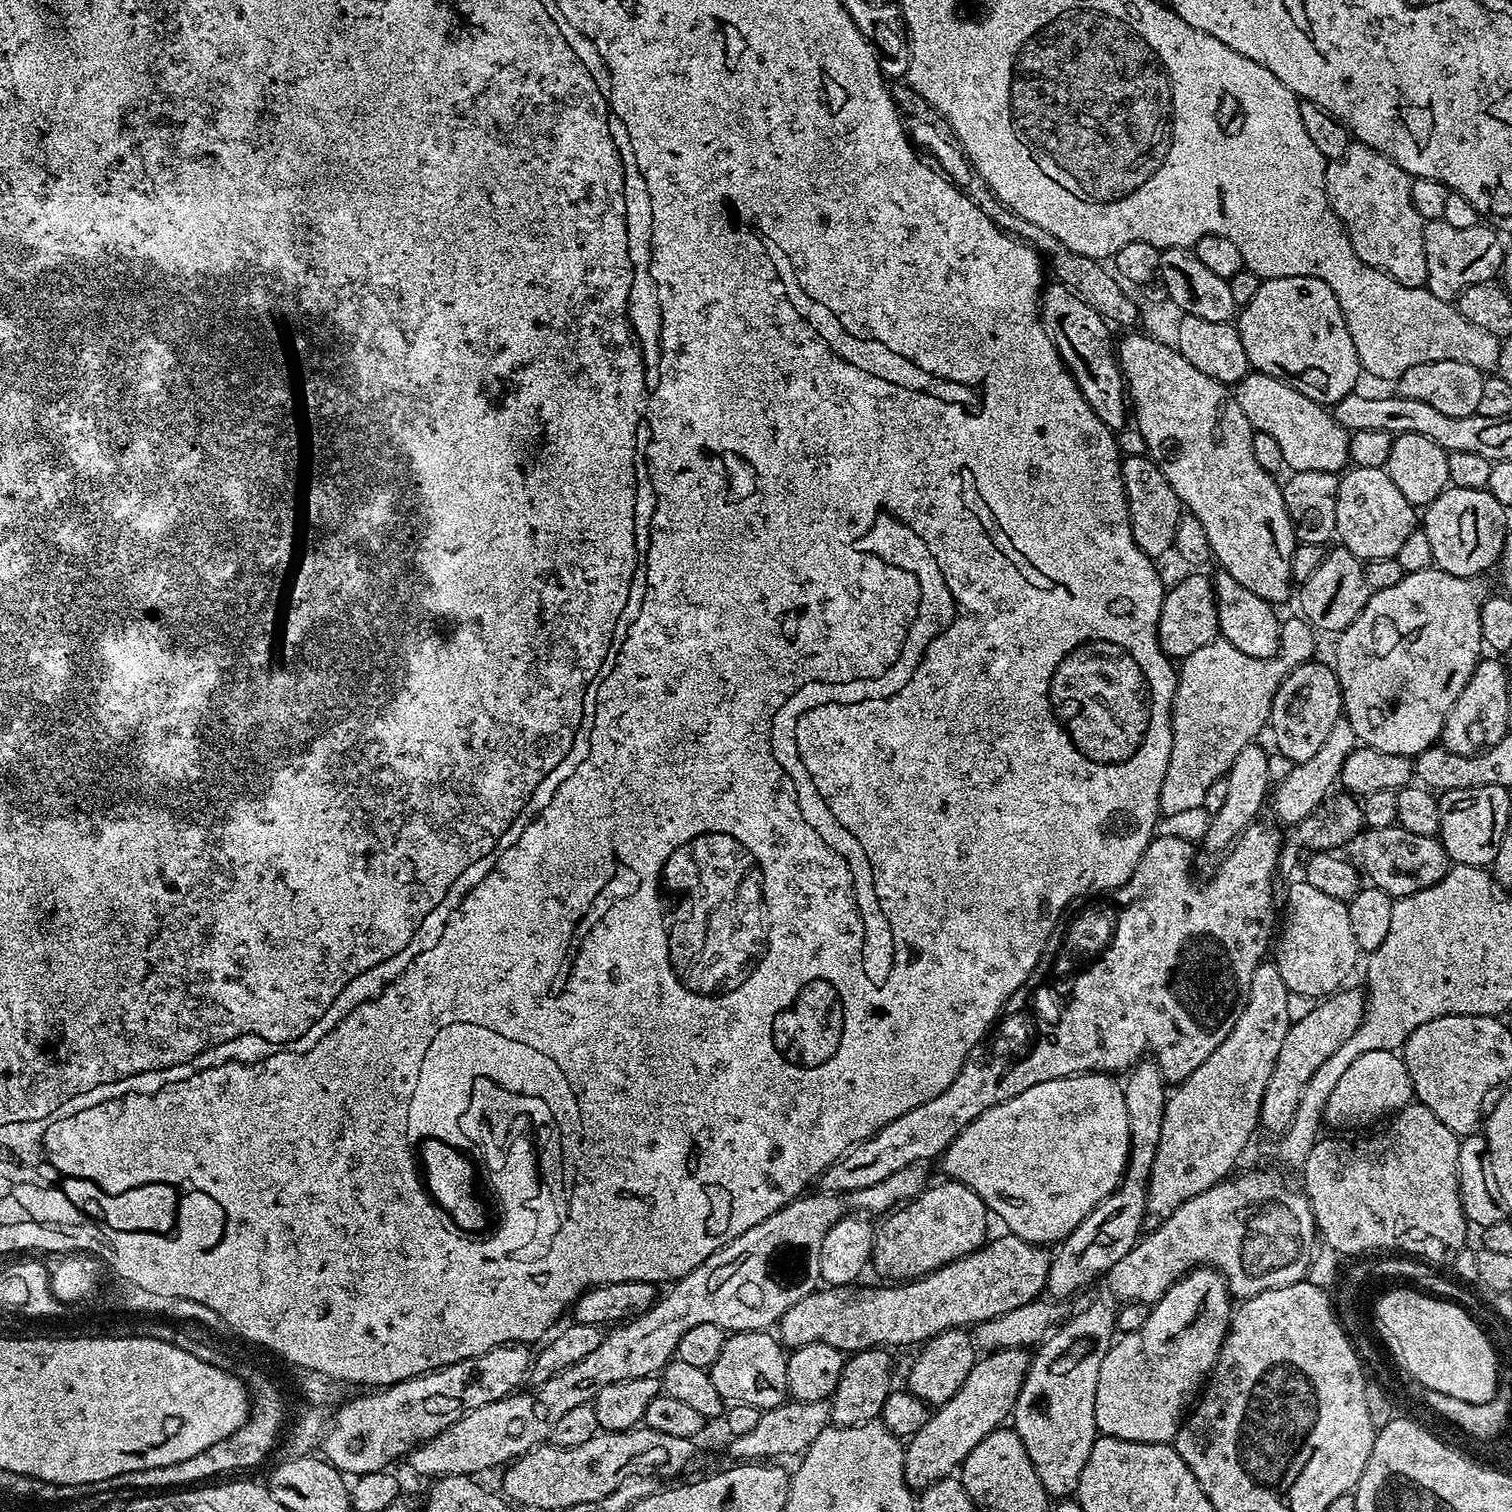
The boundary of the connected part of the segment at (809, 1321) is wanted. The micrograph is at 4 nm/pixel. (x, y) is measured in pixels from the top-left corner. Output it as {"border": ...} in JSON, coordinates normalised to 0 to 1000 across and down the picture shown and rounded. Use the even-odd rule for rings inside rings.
{"border":[[[663,817],[610,845],[595,851],[567,854],[543,851],[517,869],[515,886],[521,893],[538,888],[548,889],[559,896],[573,892],[593,893],[595,889],[608,890],[629,878],[640,879],[678,864],[692,853],[696,828],[673,817]]]}

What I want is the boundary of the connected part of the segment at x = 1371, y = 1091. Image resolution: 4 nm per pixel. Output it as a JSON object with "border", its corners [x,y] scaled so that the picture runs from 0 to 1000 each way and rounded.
{"border":[[[904,695],[899,698],[890,706],[890,708],[882,718],[882,723],[876,732],[876,743],[882,745],[902,745],[909,739],[925,735],[933,729],[936,726],[932,708],[930,708],[928,699],[921,695]]]}

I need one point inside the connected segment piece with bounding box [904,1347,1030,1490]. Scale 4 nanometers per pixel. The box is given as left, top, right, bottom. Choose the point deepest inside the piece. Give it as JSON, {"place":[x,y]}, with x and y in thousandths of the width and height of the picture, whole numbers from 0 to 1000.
{"place":[651,927]}

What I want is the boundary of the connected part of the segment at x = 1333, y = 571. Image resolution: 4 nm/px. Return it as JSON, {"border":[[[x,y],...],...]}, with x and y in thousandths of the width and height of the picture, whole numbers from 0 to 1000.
{"border":[[[888,361],[883,362],[879,362],[876,364],[872,377],[869,377],[869,380],[866,380],[866,382],[864,382],[864,385],[858,389],[859,407],[873,419],[875,418],[886,419],[890,417],[896,411],[896,409],[898,409],[898,406],[902,405],[906,394],[901,371],[896,366],[893,366],[893,364]]]}

